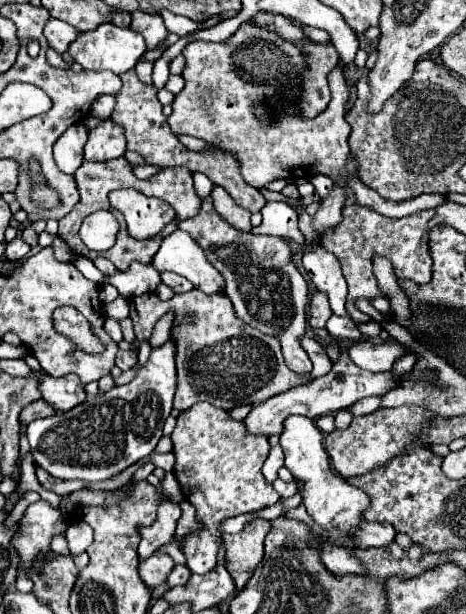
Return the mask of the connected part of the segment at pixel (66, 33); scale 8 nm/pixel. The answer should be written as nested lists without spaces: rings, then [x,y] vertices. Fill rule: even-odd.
[[[51,17],[51,19],[47,21],[45,29],[43,29],[43,35],[45,35],[49,47],[53,47],[55,51],[63,53],[63,51],[67,51],[69,43],[71,43],[79,33],[75,31],[75,27],[67,25],[65,21],[57,21],[57,19]]]

